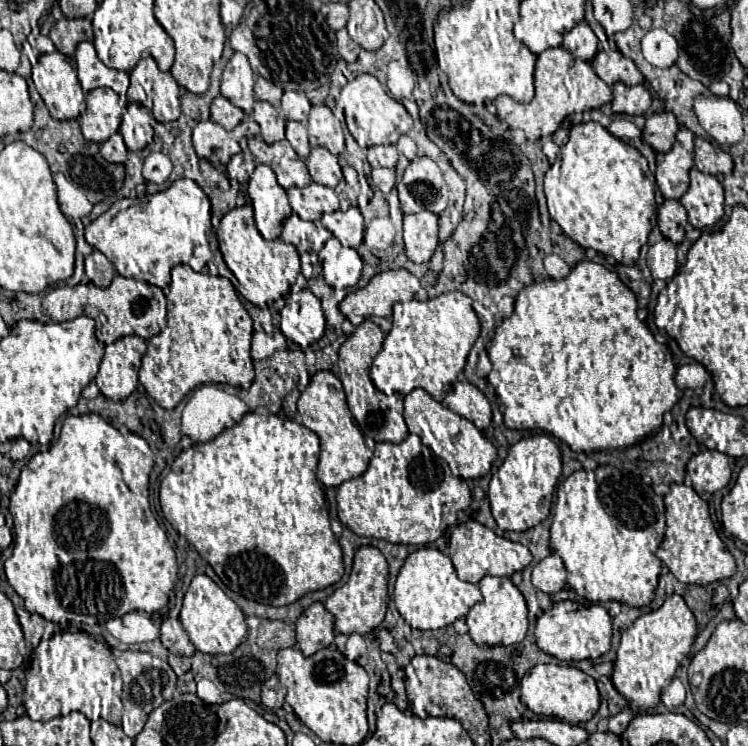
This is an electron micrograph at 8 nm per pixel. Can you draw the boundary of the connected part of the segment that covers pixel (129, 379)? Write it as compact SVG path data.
M138 335L122 337L106 345L106 353L96 375L96 385L112 401L124 401L138 387L138 371L146 341Z

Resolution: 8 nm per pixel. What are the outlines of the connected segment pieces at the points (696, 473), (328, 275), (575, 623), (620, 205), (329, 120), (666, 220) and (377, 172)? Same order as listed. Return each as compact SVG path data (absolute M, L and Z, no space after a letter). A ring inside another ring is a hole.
M700 451L688 461L686 471L692 481L692 487L700 495L720 491L732 479L728 457L720 451Z
M330 237L318 253L318 259L322 263L322 275L330 287L348 289L358 283L362 273L362 259L356 249L342 247L336 237Z
M558 601L536 621L536 643L542 651L558 661L596 659L610 651L612 619L602 605L580 605L574 601Z
M588 121L578 123L570 129L570 139L562 147L560 155L546 172L544 193L550 217L562 227L562 231L582 245L584 249L592 247L604 255L614 257L622 265L634 265L640 257L642 245L648 241L652 231L652 217L656 221L656 201L654 201L656 179L648 169L648 161L644 155L608 133L600 123Z
M314 105L308 119L308 135L312 147L326 147L330 153L344 151L344 133L338 119L326 105Z
M664 201L657 210L657 224L660 233L672 243L680 243L684 239L686 225L686 209L678 201Z
M372 169L372 181L382 193L390 193L396 185L396 171L394 169Z

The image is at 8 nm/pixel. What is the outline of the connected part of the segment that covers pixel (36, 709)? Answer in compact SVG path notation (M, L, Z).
M61 631L34 649L30 669L26 671L24 707L30 719L50 721L72 711L84 713L89 720L102 718L120 725L123 713L121 673L114 663L110 647L86 632Z

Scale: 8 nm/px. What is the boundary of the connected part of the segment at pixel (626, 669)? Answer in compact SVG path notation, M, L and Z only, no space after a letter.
M680 595L668 597L660 609L638 617L632 627L622 633L612 683L626 699L630 699L630 707L650 709L660 703L664 687L670 685L680 661L690 653L696 633L696 619Z

